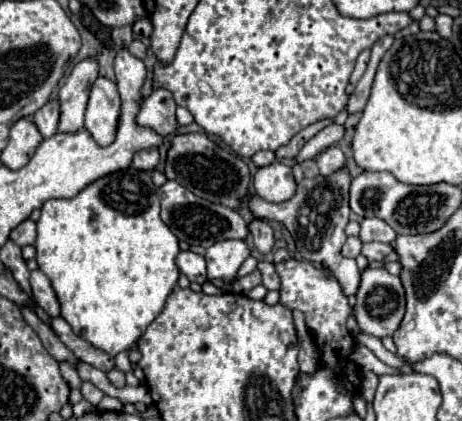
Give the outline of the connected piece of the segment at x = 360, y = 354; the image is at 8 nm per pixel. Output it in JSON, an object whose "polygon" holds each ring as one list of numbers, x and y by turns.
{"polygon":[[356,346,356,348,354,348,352,360,356,362,358,368,362,368,362,370,372,370,372,372,378,374,378,376,382,376,382,374,412,374,412,372,414,372,414,368,412,368,410,364,404,364,404,366,400,366,400,368,390,368,390,366,386,366,384,362,380,362,380,360,378,360,368,348,364,348,364,346]]}

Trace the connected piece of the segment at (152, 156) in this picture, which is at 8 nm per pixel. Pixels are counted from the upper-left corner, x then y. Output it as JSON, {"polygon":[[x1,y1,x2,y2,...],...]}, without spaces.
{"polygon":[[152,148,138,150,138,152,134,154,132,166,138,168,138,170,154,170,156,164,158,164,158,156,156,156,156,150,152,150]]}

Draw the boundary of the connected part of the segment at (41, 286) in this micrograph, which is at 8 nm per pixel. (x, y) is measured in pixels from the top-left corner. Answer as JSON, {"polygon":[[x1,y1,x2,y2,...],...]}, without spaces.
{"polygon":[[32,270,30,272,30,288,32,288,32,296,38,302,40,308,44,308,44,312,48,316,60,316,60,304,58,298,50,286,50,280,46,274,42,274,40,270]]}

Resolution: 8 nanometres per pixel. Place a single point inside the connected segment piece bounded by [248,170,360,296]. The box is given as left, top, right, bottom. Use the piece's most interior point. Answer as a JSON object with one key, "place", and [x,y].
{"place":[316,216]}

